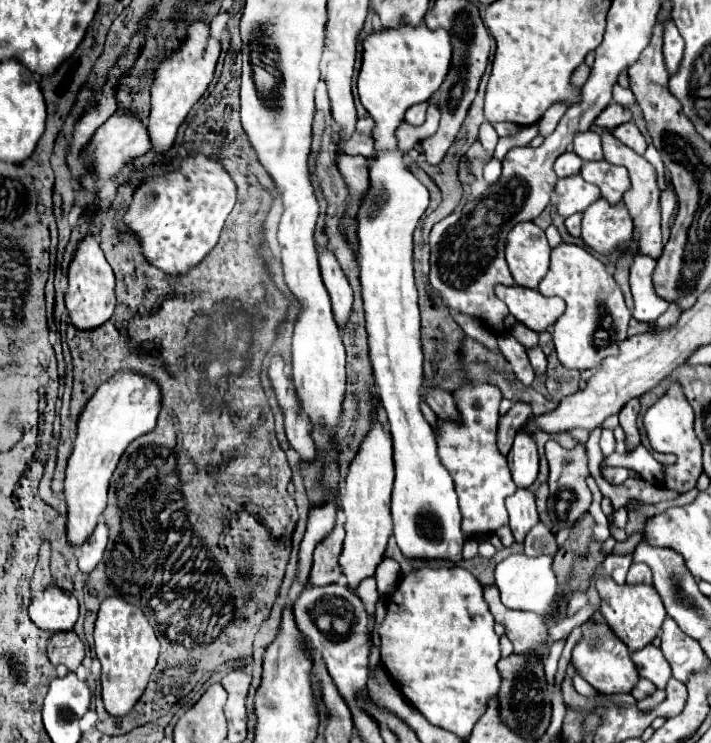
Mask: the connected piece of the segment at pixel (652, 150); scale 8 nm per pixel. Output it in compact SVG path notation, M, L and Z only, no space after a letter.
M650 144L645 151L644 158L654 166L657 172L657 184L660 191L663 191L666 186L664 178L665 166L661 159L660 152L652 144Z

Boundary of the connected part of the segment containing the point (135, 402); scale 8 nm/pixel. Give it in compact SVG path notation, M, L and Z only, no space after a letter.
M121 370L105 384L101 384L83 408L83 414L79 416L77 424L73 452L67 462L67 476L63 488L67 502L67 542L73 548L79 548L95 530L107 504L107 488L113 468L119 462L119 456L129 446L129 442L155 428L159 408L159 386L153 380L147 380L131 370Z

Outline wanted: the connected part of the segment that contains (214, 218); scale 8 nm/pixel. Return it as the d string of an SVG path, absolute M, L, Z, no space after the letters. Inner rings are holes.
M197 154L187 158L177 172L171 172L163 178L149 178L143 186L139 186L125 214L125 224L129 226L129 230L137 234L143 246L143 254L153 266L161 268L165 274L179 276L185 274L195 264L199 264L205 258L205 254L217 244L219 232L233 204L235 204L235 184L229 178L229 174L221 168L221 164L209 160L203 154Z

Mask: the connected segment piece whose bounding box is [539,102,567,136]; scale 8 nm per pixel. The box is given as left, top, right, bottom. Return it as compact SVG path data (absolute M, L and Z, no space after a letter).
M557 102L557 104L553 104L551 108L547 108L547 112L543 114L543 118L539 120L539 124L541 124L541 126L539 126L539 134L541 134L541 136L551 134L551 132L555 130L559 118L565 114L565 110L567 110L567 104L565 104L565 102Z

